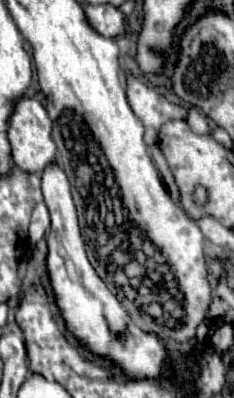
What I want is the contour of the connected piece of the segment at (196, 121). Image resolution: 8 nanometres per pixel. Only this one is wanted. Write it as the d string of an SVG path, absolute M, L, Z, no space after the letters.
M189 109L189 115L187 115L187 123L191 125L191 129L199 135L205 135L211 131L211 125L207 123L207 117L201 115L197 109Z

